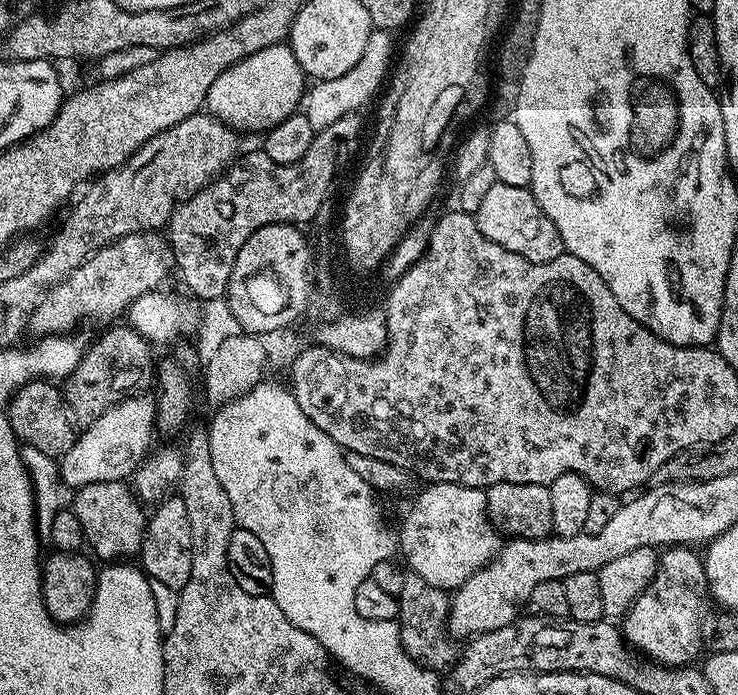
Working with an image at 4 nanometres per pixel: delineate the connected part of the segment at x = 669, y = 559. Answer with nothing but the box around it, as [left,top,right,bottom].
[623,546,710,666]

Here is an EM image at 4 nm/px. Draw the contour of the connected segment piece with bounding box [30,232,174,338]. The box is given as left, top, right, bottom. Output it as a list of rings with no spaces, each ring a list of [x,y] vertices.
[[[131,232],[129,236],[123,236],[115,244],[107,244],[105,248],[99,248],[61,284],[49,288],[40,305],[34,310],[30,321],[30,332],[33,332],[33,337],[43,338],[71,333],[75,329],[72,327],[79,320],[112,320],[115,316],[123,317],[129,306],[138,298],[142,298],[142,294],[157,291],[163,285],[160,283],[167,276],[168,268],[170,272],[174,261],[169,245],[161,237],[160,241],[156,236],[159,235]]]

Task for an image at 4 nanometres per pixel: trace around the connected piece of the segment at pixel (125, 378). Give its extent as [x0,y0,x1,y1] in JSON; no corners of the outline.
[62,326,154,426]

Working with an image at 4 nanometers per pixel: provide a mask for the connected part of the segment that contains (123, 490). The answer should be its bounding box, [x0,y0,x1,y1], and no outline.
[70,481,146,562]

